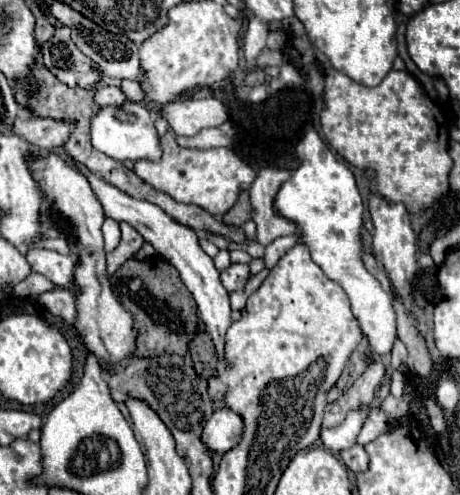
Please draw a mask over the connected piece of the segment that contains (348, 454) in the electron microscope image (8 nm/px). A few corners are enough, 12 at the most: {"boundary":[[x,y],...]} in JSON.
{"boundary":[[359,444],[343,450],[339,458],[353,472],[369,468],[369,454]]}

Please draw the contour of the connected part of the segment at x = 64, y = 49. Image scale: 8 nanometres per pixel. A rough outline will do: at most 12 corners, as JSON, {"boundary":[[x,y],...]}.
{"boundary":[[69,28],[45,44],[45,66],[67,86],[101,82]]}

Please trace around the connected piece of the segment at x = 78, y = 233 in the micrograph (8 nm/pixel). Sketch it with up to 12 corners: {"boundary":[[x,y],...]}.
{"boundary":[[55,154],[33,176],[75,228],[77,330],[101,364],[133,354],[133,318],[105,278],[105,214]]}

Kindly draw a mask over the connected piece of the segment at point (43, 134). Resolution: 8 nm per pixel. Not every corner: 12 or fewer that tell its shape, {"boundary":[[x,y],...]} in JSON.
{"boundary":[[15,118],[11,134],[43,150],[65,144],[69,126],[49,118]]}

